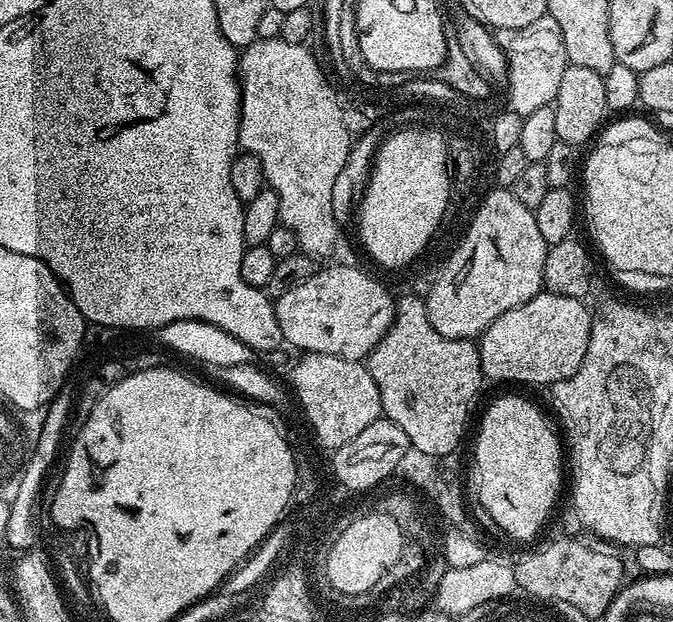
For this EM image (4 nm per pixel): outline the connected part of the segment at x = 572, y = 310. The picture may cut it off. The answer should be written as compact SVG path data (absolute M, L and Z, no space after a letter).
M542 290L530 302L522 306L514 306L514 310L506 310L494 322L490 322L487 330L480 333L478 347L480 349L480 371L492 380L513 380L516 384L544 384L550 386L559 380L567 380L578 370L584 361L586 346L592 329L593 313L588 312L583 299L574 296L563 296Z

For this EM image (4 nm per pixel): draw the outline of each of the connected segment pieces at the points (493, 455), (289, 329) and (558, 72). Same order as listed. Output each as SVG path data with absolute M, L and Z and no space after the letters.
M500 396L484 412L484 417L480 420L480 433L476 436L476 496L480 499L480 504L484 507L484 512L505 532L508 536L513 536L516 540L528 540L544 524L544 519L552 512L552 507L556 504L556 495L560 492L560 460L562 464L562 440L557 429L548 425L548 420L531 404L528 400L523 400L520 396Z
M336 264L333 268L313 271L310 278L296 284L286 294L282 294L274 304L276 324L282 330L285 341L304 352L334 354L347 360L363 361L372 347L386 334L394 315L394 296L391 296L372 276L367 276L360 268L348 264Z
M545 14L538 22L530 22L530 26L499 29L495 33L495 39L498 47L504 51L507 64L507 107L523 118L534 110L542 110L542 106L552 104L558 85L562 82L564 69L570 62L564 52L564 39L556 21Z

